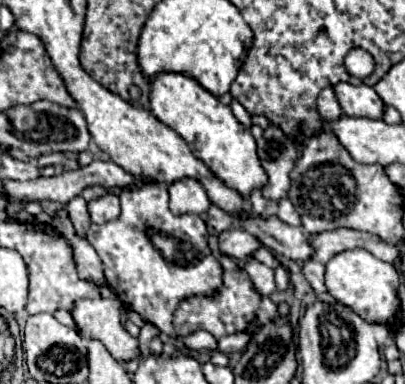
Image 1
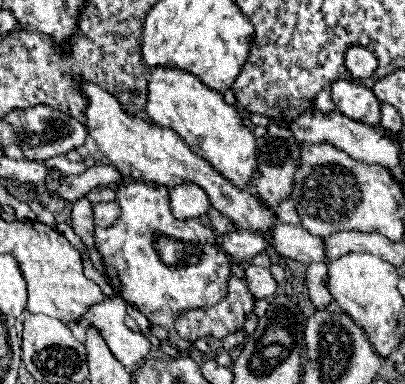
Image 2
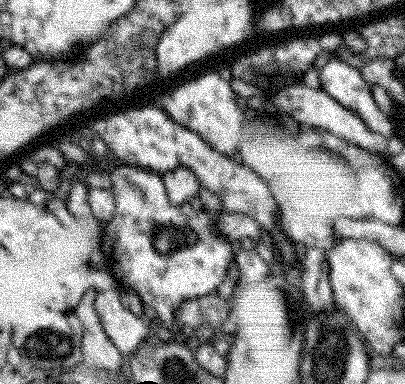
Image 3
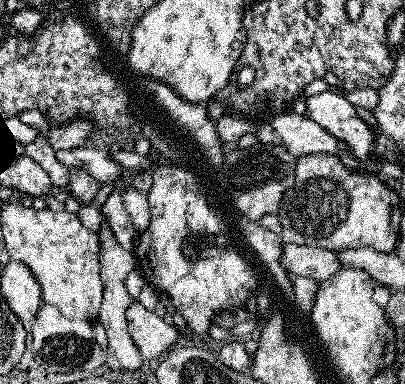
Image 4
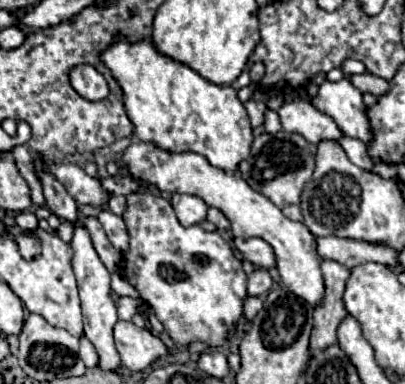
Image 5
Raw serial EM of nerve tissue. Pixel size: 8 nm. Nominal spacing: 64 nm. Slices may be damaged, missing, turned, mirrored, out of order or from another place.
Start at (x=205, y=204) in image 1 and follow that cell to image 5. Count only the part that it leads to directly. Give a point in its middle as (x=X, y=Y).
(x=191, y=210)

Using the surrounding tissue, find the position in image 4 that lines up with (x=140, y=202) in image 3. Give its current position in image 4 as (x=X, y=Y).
(x=175, y=198)

